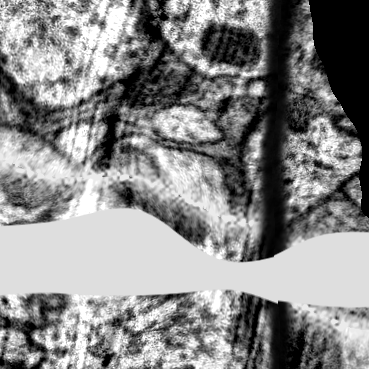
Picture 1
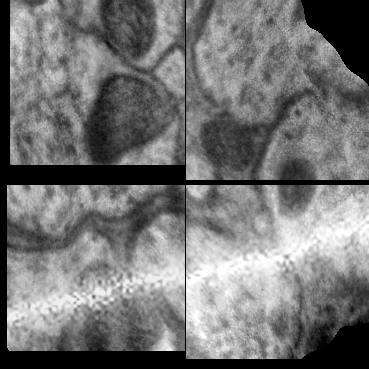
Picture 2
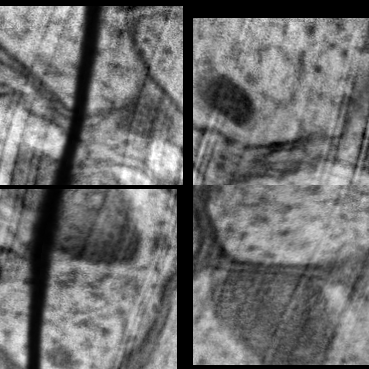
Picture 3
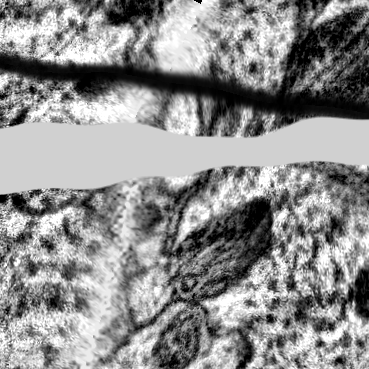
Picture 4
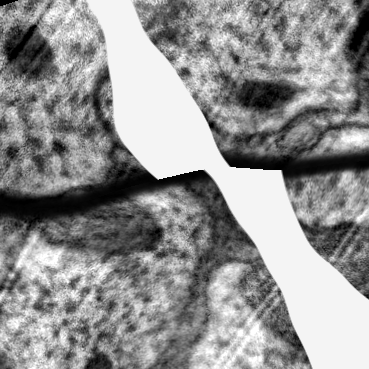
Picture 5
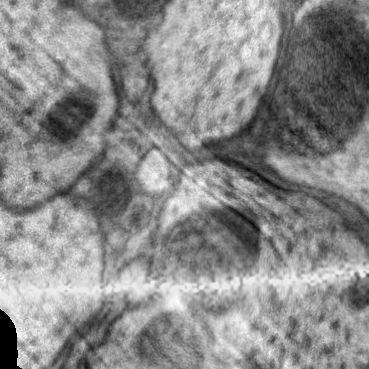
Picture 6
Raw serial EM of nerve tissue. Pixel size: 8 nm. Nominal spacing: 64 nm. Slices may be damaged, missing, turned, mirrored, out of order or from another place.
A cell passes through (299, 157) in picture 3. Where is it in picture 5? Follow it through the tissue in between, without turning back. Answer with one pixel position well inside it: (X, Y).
(297, 136)

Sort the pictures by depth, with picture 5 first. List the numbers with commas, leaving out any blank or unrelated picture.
5, 4, 6, 3, 2, 1

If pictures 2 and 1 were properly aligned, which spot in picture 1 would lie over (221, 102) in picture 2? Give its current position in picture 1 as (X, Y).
(113, 83)

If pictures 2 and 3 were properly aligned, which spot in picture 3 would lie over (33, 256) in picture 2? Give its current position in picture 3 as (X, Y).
(156, 352)

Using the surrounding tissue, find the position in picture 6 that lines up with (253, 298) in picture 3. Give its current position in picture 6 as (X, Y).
(302, 107)

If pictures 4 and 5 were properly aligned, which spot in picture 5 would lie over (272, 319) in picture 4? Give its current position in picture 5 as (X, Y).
(45, 293)

